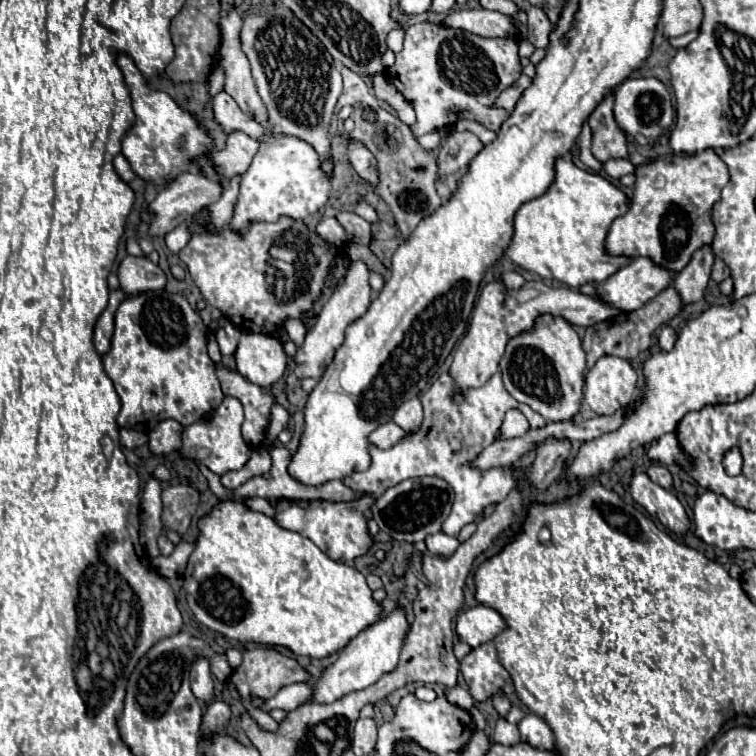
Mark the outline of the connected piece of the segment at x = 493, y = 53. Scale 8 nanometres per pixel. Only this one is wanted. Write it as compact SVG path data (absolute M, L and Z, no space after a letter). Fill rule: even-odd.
M429 21L407 27L403 51L397 53L395 65L387 67L387 79L417 113L417 123L411 127L413 135L419 137L435 129L451 129L459 121L459 115L499 131L511 113L497 107L495 99L521 75L517 49L519 43L513 37L485 39L455 29L441 29Z

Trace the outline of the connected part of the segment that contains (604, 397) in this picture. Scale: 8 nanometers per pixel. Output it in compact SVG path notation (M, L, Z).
M603 355L585 375L585 403L597 415L613 415L635 399L637 373L627 359Z

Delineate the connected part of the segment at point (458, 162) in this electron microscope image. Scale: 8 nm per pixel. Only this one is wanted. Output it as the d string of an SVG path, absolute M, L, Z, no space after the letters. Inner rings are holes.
M451 131L439 153L439 175L445 177L445 175L469 165L483 147L485 145L481 143L481 139L475 133Z

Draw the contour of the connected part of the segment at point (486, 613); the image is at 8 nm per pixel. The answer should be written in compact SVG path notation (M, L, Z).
M477 605L459 613L455 631L461 641L469 643L473 649L495 639L505 629L505 619L493 607Z

